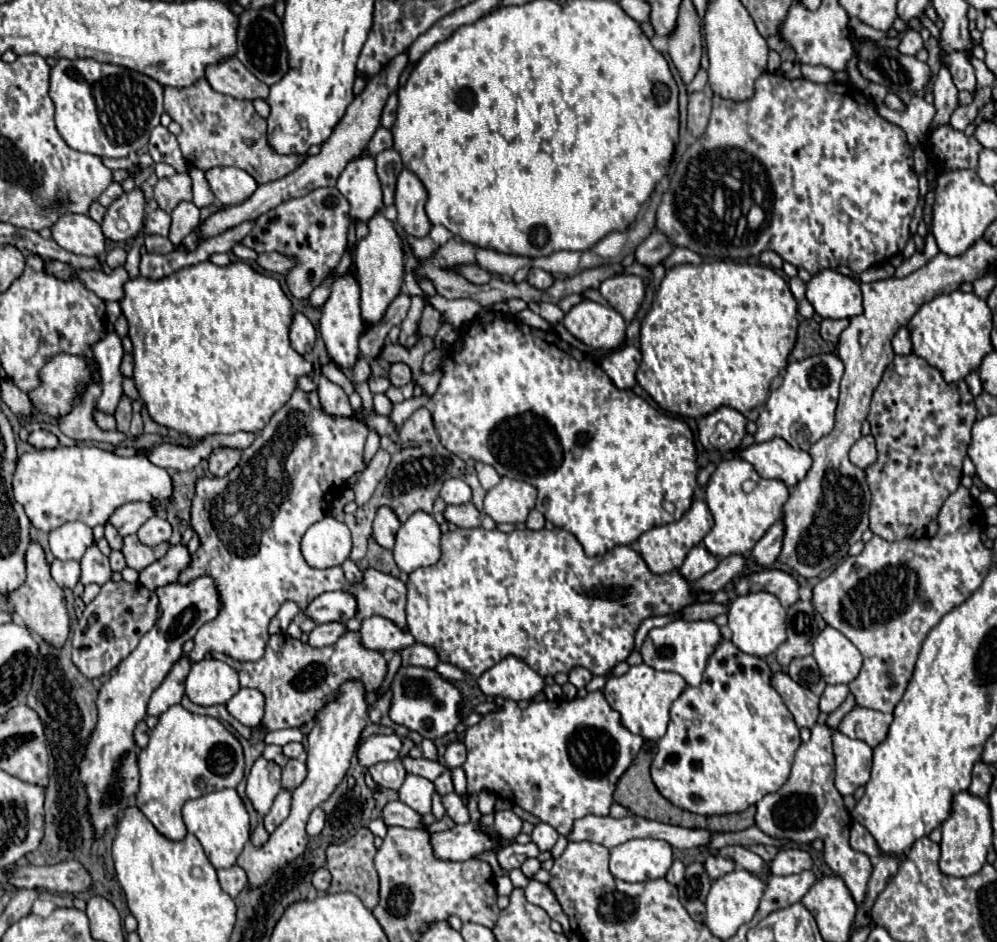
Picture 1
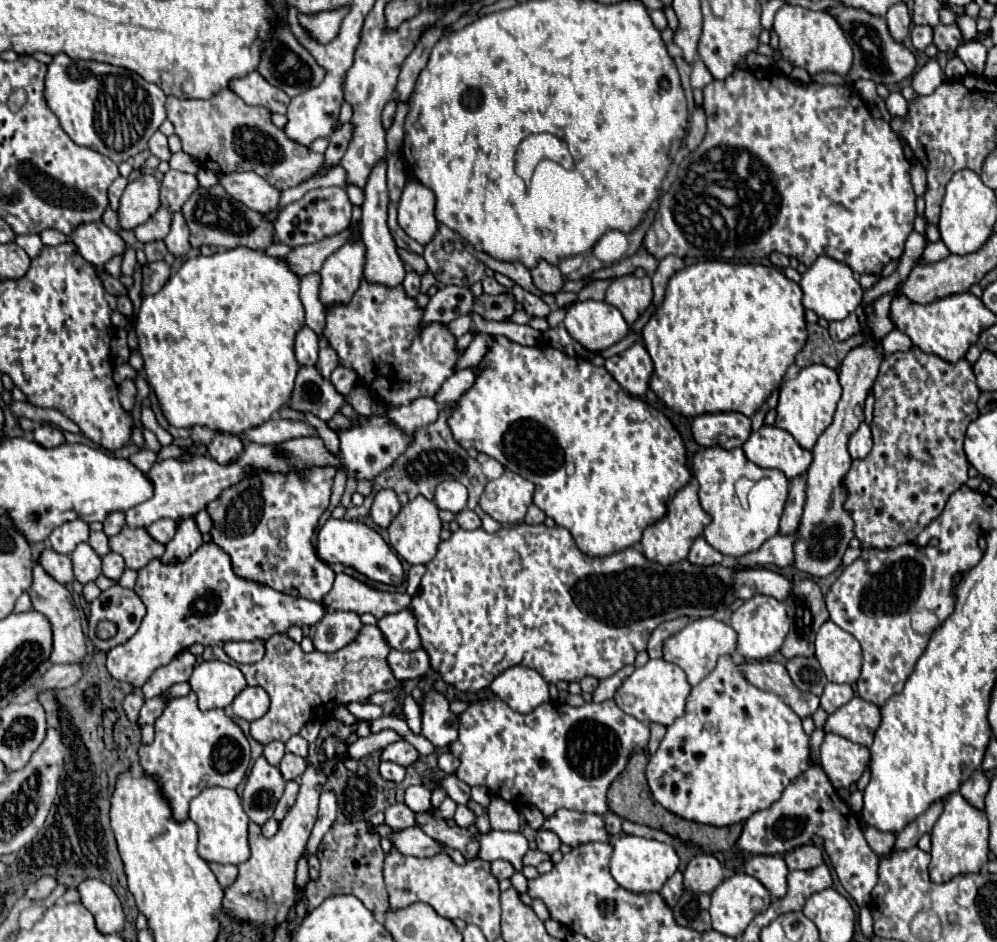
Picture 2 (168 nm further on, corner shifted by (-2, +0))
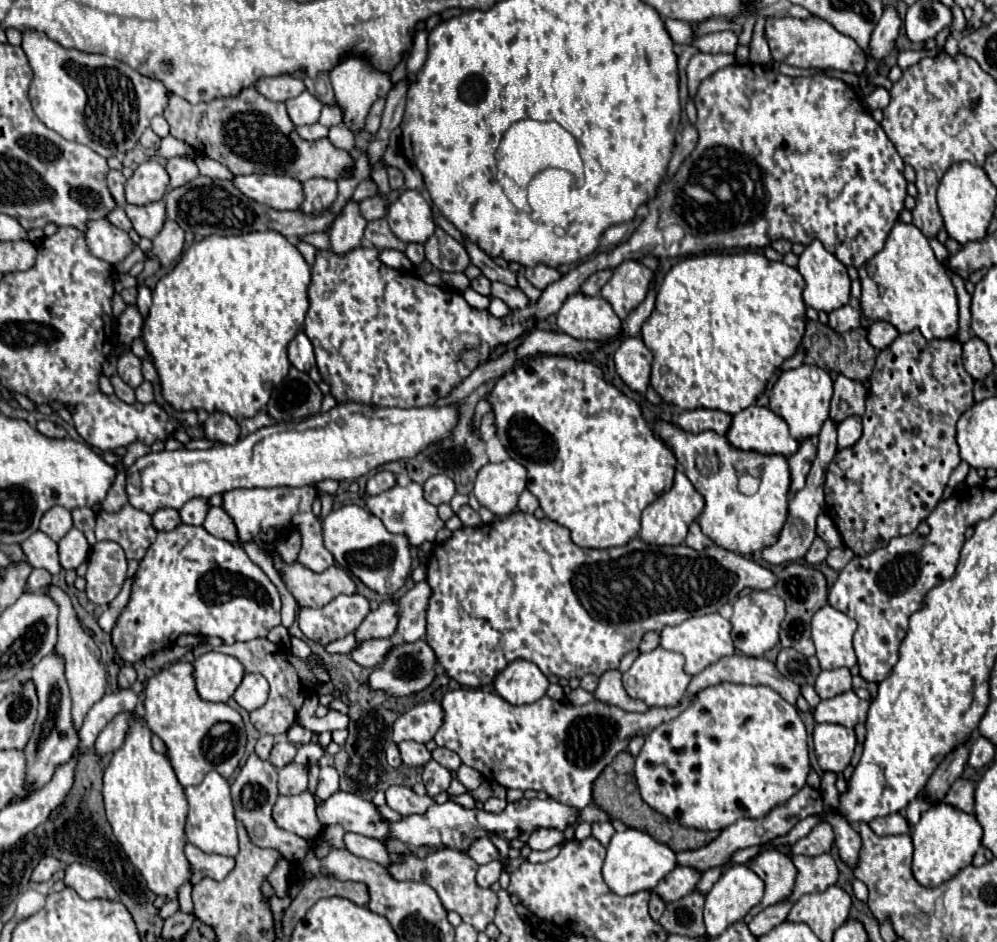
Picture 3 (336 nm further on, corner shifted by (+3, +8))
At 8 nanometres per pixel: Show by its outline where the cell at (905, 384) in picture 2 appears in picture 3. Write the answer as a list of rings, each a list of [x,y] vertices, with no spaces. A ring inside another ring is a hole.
[[[912,332],[912,334],[900,334],[888,348],[880,350],[876,356],[876,366],[874,372],[870,376],[870,392],[866,398],[866,412],[862,416],[862,424],[864,424],[864,434],[862,438],[852,446],[852,448],[844,448],[838,450],[830,468],[828,468],[828,476],[826,476],[826,514],[832,518],[832,522],[836,524],[836,528],[842,534],[844,546],[848,546],[856,556],[866,556],[878,548],[884,548],[892,538],[896,536],[906,536],[912,534],[918,524],[922,520],[926,520],[926,516],[932,512],[932,508],[938,504],[938,500],[944,494],[944,488],[948,484],[950,474],[954,472],[954,468],[962,462],[960,454],[958,454],[958,444],[956,444],[956,422],[958,418],[972,408],[974,398],[972,398],[972,376],[968,376],[968,372],[964,370],[962,364],[962,344],[956,338],[948,338],[948,340],[924,340],[920,336],[920,332]]]

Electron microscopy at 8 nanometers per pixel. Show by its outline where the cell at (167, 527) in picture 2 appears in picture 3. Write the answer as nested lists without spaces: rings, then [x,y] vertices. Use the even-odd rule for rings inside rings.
[[[162,508],[152,514],[152,526],[156,530],[168,532],[168,530],[174,530],[178,524],[180,524],[180,514],[174,508]]]

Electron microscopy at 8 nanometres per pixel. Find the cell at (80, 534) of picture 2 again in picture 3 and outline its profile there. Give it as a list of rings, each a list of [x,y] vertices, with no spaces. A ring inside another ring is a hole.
[[[62,506],[50,508],[50,510],[42,516],[42,522],[40,522],[40,530],[42,530],[44,534],[48,534],[54,542],[58,542],[62,536],[66,536],[72,526],[74,526],[72,514],[70,514],[70,510],[66,510],[66,508],[62,508]]]

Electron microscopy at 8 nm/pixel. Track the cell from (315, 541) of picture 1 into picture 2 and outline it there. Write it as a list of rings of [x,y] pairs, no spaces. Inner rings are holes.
[[[329,518],[319,532],[317,556],[325,562],[339,562],[343,566],[351,566],[357,572],[365,574],[367,578],[387,584],[387,586],[401,586],[403,584],[405,572],[403,572],[403,564],[401,564],[397,552],[393,552],[393,548],[389,548],[389,544],[381,538],[381,534],[377,530],[369,528],[367,524],[363,524],[359,520]]]

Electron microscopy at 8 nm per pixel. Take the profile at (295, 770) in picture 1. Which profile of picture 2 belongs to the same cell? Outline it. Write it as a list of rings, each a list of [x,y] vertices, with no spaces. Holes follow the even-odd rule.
[[[287,752],[283,756],[281,764],[279,764],[279,770],[281,770],[281,774],[283,774],[285,780],[297,780],[305,772],[305,768],[307,768],[305,758],[301,758],[297,754],[291,754],[291,752]]]

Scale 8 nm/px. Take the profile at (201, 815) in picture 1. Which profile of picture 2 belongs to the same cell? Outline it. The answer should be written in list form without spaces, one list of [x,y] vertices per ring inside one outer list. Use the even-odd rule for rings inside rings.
[[[221,786],[205,788],[199,796],[191,800],[189,818],[199,826],[197,852],[203,860],[237,866],[249,858],[249,844],[247,844],[249,818],[241,808],[241,800],[235,790],[221,788]]]

